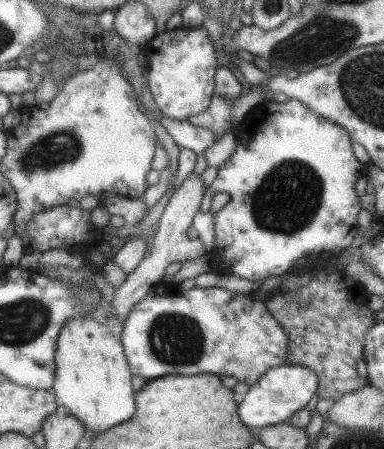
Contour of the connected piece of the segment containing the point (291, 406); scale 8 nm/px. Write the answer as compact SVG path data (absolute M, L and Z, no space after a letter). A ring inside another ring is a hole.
M281 364L263 373L255 384L249 385L241 402L237 405L237 415L243 425L251 428L266 427L287 421L305 406L310 406L316 398L318 380L315 371L299 365Z

